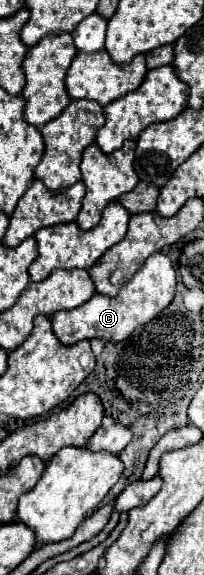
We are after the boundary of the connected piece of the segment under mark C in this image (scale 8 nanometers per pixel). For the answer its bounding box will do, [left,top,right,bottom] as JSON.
[51,253,177,345]

